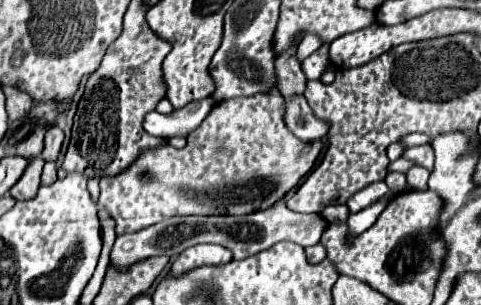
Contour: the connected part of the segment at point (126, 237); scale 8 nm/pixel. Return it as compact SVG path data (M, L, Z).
M278 201L276 205L272 205L266 211L256 211L252 215L242 215L242 217L234 217L234 215L224 215L224 217L170 217L170 219L164 219L156 225L142 229L142 231L118 235L116 243L110 251L110 265L116 271L126 273L138 261L158 257L158 255L172 257L172 255L178 255L184 249L198 245L198 243L218 243L218 245L228 247L234 253L234 259L246 259L246 253L256 255L264 249L270 249L278 241L292 241L292 243L298 243L302 247L310 247L310 245L320 241L326 225L328 223L318 213L304 215L304 213L290 211L288 207L284 207L284 201Z

